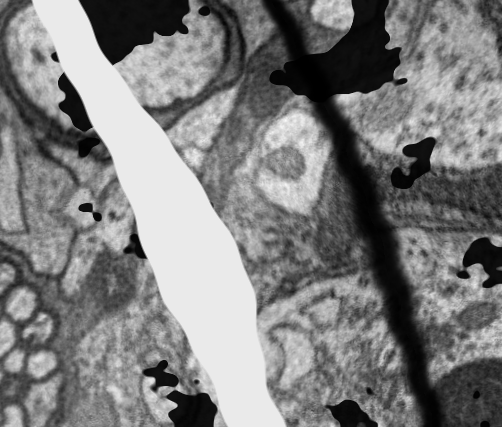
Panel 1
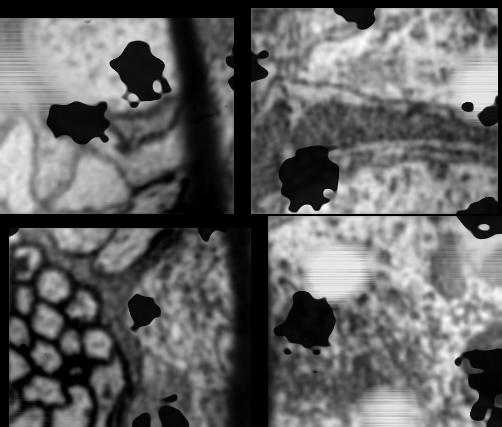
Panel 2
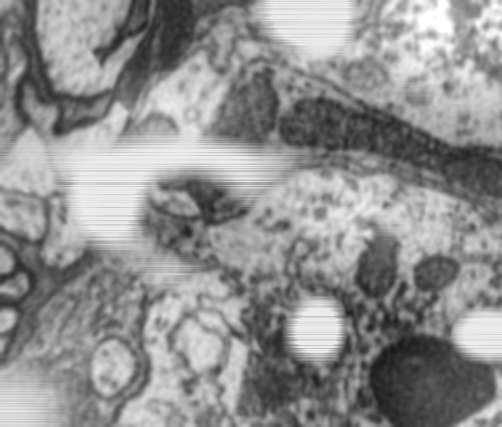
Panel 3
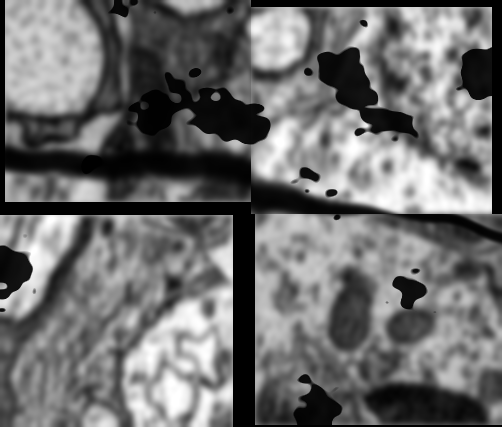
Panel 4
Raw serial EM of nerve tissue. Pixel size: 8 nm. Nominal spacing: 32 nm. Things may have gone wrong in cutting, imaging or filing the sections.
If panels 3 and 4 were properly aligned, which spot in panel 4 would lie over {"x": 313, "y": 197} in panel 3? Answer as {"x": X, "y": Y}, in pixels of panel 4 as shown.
{"x": 295, "y": 236}

